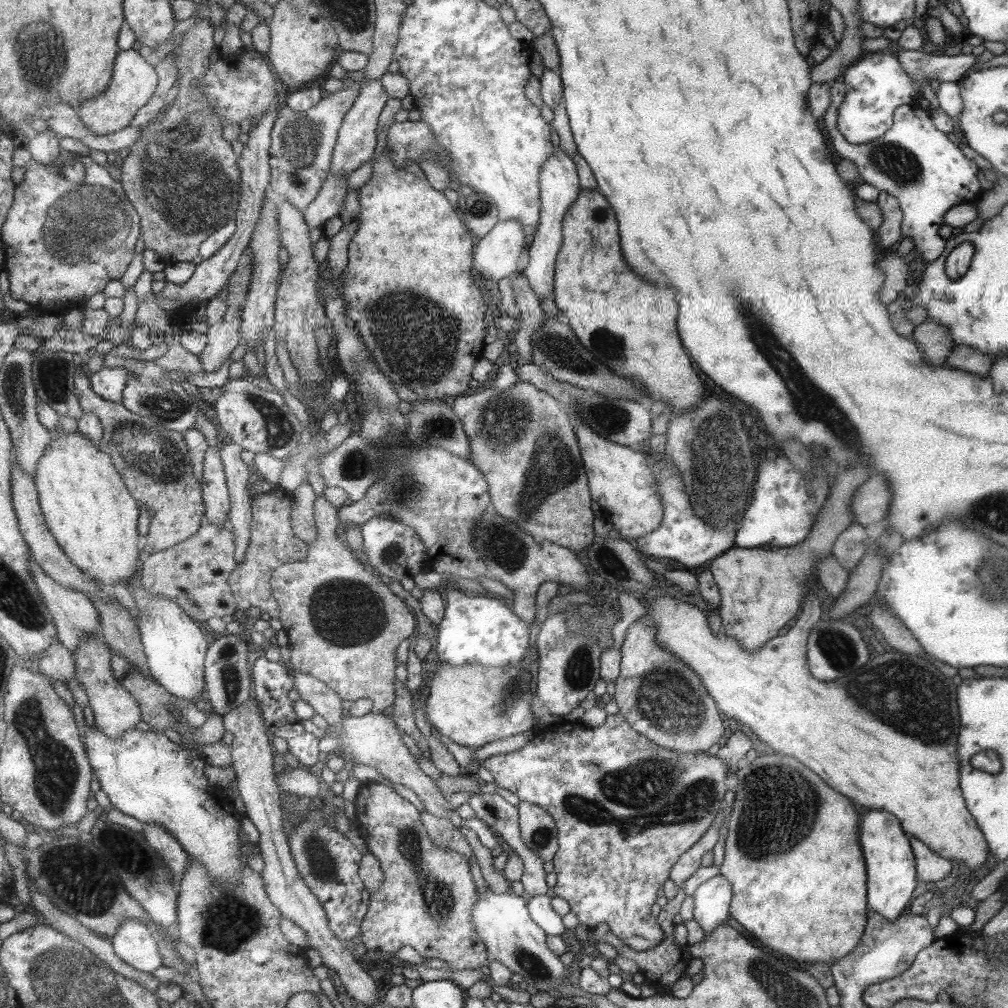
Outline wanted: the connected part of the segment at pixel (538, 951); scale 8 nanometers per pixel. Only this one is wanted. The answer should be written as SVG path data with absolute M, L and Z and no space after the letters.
M487 887L487 890L485 892L481 892L481 894L477 894L477 901L473 903L473 926L475 927L477 938L481 940L485 944L485 958L487 958L487 964L490 962L499 962L499 964L503 964L505 968L508 968L508 970L513 974L519 974L519 976L522 976L523 980L527 980L528 983L534 983L535 981L543 980L545 983L559 983L560 981L567 981L569 984L571 982L569 981L568 977L570 975L570 966L565 966L560 960L559 955L554 955L551 950L549 950L547 945L547 938L548 935L545 934L544 930L541 930L540 926L537 926L536 922L533 922L532 918L529 918L527 916L527 909L528 906L525 906L525 900L523 898L519 898L519 896L509 896L509 892L504 894L494 894L491 892L491 890Z

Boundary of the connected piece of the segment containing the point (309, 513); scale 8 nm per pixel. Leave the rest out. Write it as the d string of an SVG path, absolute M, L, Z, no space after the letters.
M301 482L290 493L292 496L291 530L296 538L308 546L315 541L317 531L313 518L315 492L308 482Z

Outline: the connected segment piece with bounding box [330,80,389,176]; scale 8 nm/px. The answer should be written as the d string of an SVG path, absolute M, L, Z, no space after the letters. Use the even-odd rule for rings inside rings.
M379 80L367 82L367 84L363 84L362 88L359 88L359 94L348 112L344 114L343 124L337 133L336 146L332 150L331 174L335 174L335 176L348 175L371 157L375 150L375 144L377 144L377 122L388 98Z

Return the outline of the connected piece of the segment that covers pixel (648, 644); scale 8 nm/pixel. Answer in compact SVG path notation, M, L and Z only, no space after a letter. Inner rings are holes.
M638 618L631 623L625 632L620 650L620 674L614 681L613 699L618 706L618 713L638 734L660 748L684 754L696 754L707 751L723 734L723 722L715 708L712 696L705 690L699 676L677 660L665 648L655 644L655 628L647 618Z

